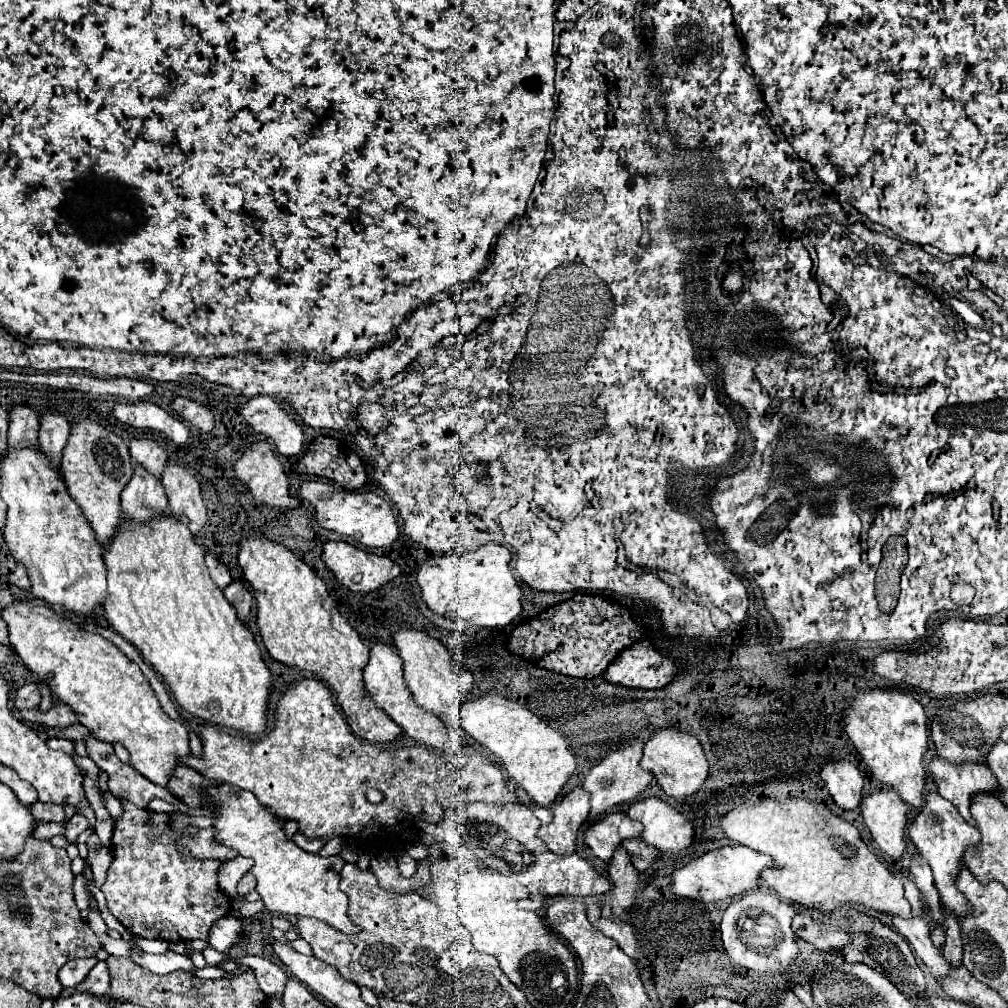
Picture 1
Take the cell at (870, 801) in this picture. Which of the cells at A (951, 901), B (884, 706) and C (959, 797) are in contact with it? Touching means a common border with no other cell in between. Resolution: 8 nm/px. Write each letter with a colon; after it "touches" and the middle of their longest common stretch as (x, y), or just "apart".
A: touches (907, 828)
B: touches (897, 794)
C: apart

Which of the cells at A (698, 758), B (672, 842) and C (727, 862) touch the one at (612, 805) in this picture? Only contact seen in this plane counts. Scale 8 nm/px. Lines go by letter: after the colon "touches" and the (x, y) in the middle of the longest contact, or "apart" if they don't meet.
A: touches (642, 767)
B: touches (631, 803)
C: apart

